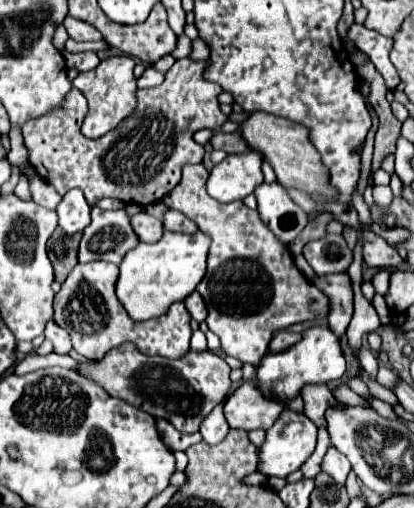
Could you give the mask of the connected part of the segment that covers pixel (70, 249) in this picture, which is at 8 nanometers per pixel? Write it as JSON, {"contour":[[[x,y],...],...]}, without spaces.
{"contour":[[[61,229],[53,233],[53,237],[47,243],[47,253],[55,269],[55,281],[63,283],[71,269],[77,265],[77,249],[79,249],[81,233],[67,235]]]}

